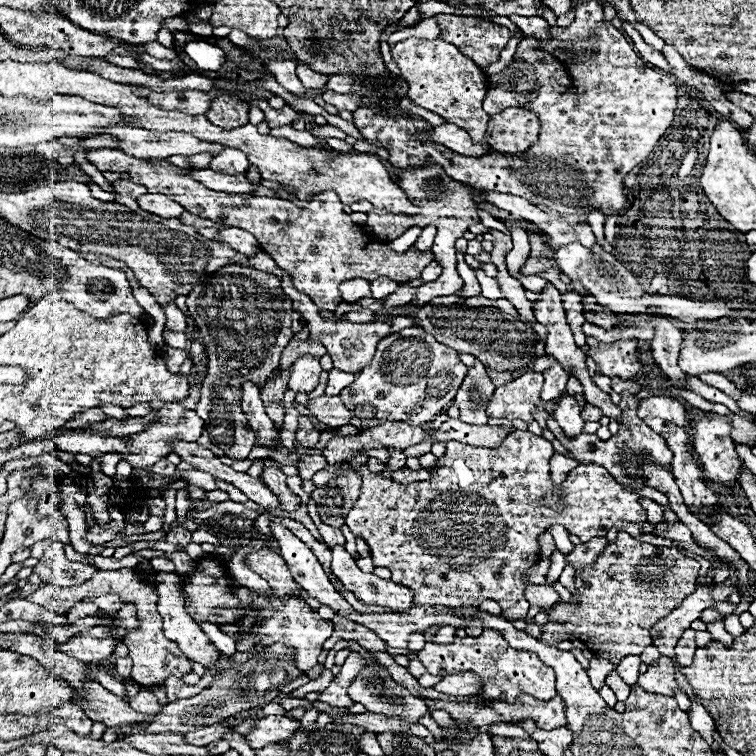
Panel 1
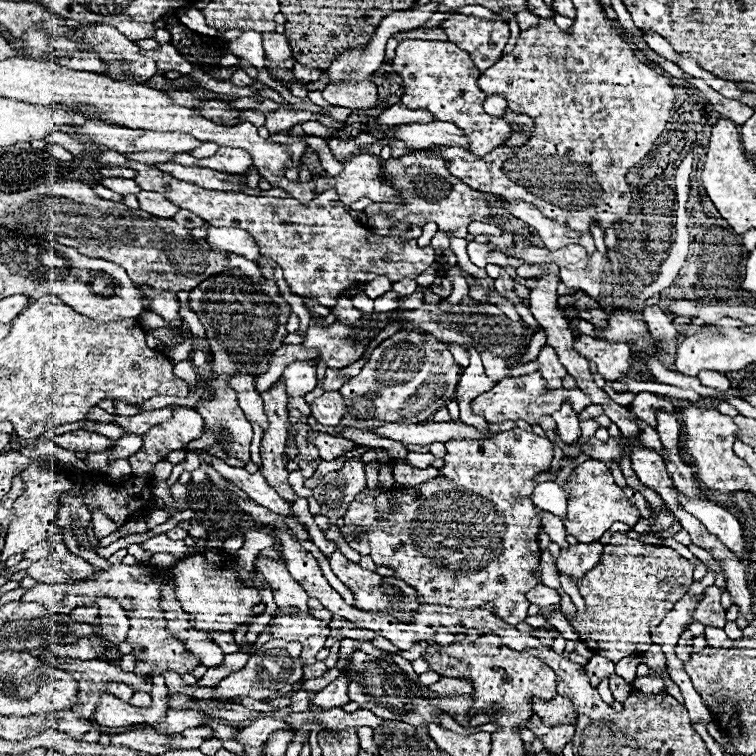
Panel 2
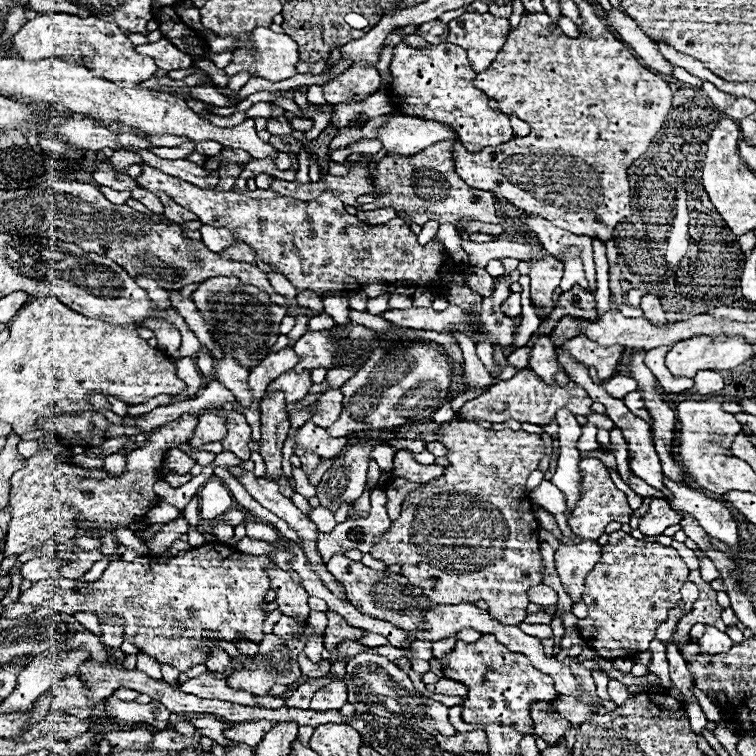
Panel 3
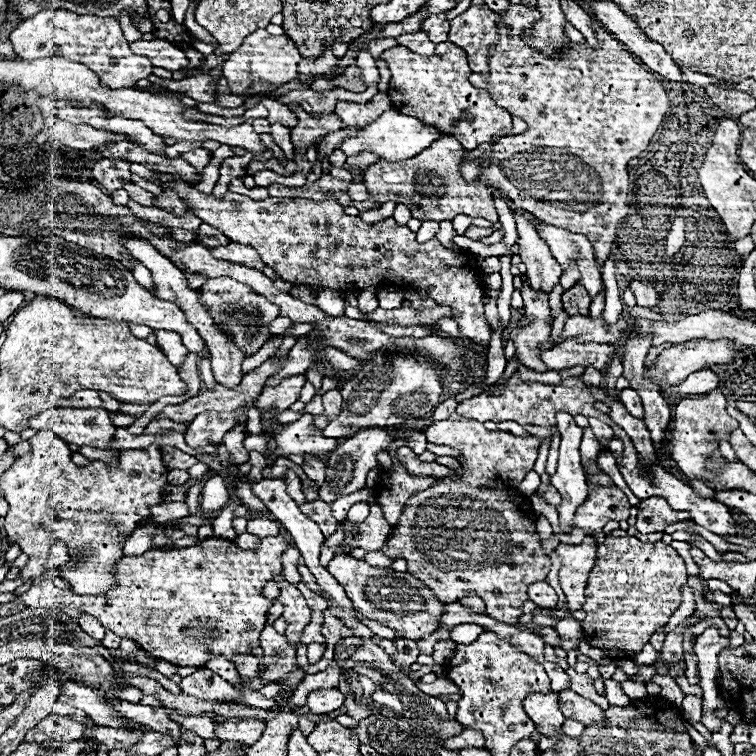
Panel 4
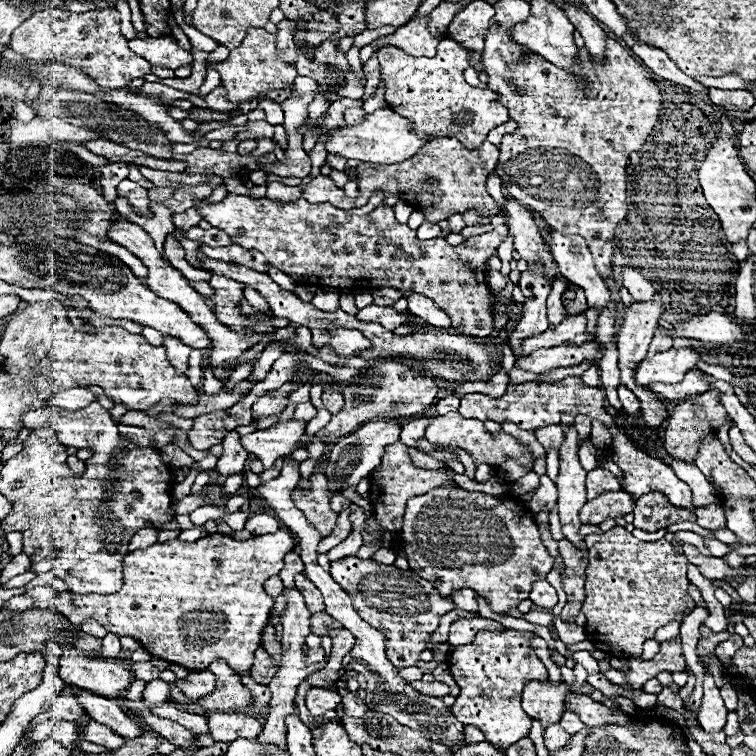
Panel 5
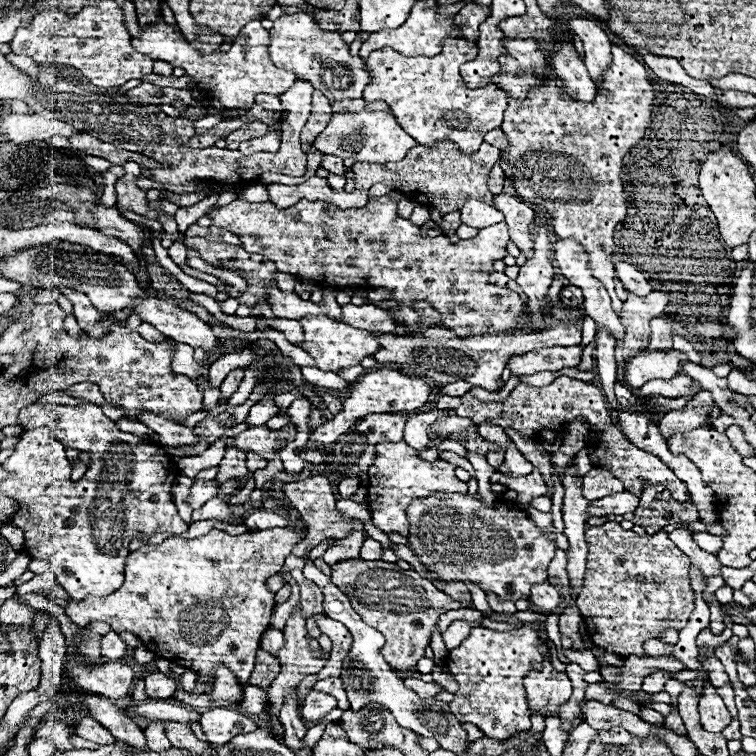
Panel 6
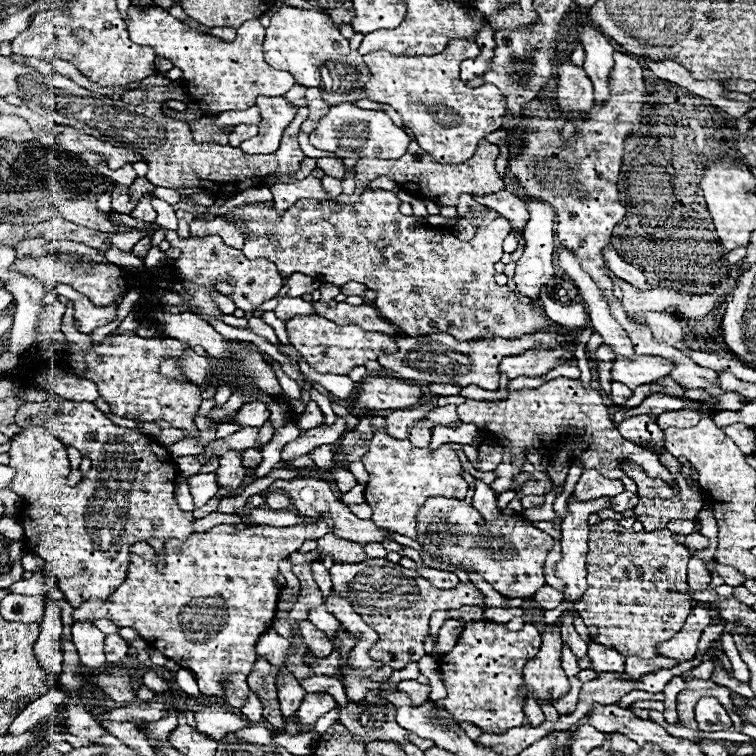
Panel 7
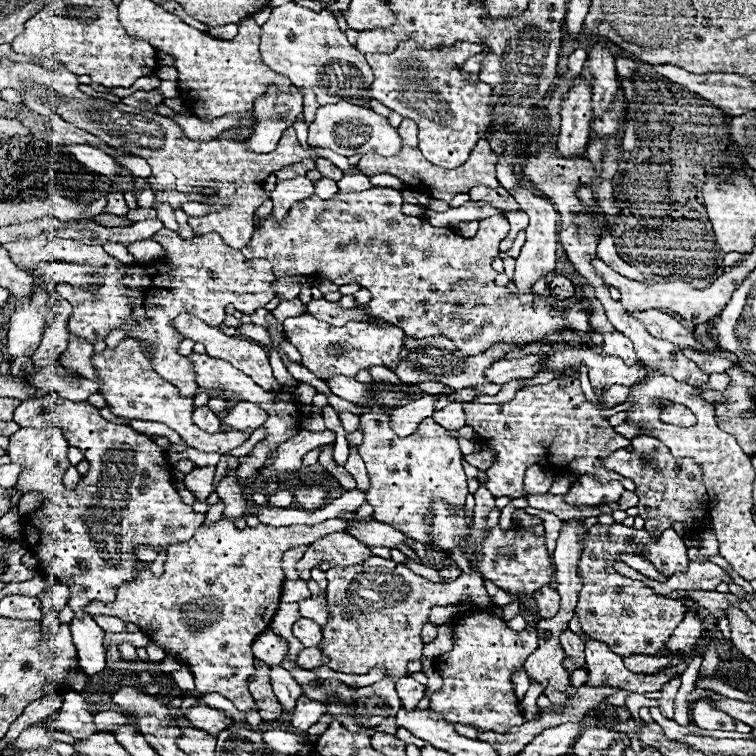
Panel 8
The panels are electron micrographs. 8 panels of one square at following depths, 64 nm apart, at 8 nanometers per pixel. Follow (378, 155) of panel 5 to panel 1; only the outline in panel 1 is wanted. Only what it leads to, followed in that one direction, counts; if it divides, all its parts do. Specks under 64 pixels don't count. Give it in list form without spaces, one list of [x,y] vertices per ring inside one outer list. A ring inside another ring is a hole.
[[[444,124],[444,126],[434,126],[430,140],[440,142],[442,146],[454,150],[456,154],[462,156],[472,156],[472,158],[482,158],[492,154],[494,150],[486,148],[484,144],[474,144],[464,130],[460,130],[456,124]]]

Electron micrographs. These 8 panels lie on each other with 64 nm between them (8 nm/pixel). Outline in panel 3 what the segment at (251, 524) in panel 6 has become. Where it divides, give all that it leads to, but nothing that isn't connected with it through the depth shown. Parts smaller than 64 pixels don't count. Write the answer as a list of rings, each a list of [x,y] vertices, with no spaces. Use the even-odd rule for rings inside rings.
[[[254,522],[246,526],[246,536],[254,538],[254,540],[264,540],[264,542],[276,542],[278,540],[278,532],[266,524],[266,522]]]

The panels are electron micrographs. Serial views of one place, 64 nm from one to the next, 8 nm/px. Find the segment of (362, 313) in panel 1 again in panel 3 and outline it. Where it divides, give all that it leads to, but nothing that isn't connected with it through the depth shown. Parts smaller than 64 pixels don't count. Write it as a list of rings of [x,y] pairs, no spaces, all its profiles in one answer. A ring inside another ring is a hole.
[[[341,292],[334,293],[324,300],[324,312],[330,314],[336,324],[346,324],[350,322],[350,306],[348,306],[348,296]]]

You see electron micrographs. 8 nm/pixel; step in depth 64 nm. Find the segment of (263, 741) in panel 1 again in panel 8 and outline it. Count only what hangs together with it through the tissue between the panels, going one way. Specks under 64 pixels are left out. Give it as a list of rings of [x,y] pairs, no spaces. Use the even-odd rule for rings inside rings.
[[[198,704],[198,706],[188,708],[184,718],[188,720],[188,724],[192,728],[198,728],[198,730],[204,730],[210,734],[220,734],[222,730],[228,730],[234,726],[234,720],[228,718],[222,710],[210,708],[206,704]]]

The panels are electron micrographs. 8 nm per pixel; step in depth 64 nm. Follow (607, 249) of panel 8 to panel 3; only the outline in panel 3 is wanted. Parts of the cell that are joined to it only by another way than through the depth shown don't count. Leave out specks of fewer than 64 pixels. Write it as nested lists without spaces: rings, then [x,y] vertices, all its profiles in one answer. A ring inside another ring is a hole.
[[[646,294],[646,296],[642,298],[642,302],[640,302],[640,308],[644,310],[644,318],[650,320],[654,326],[664,326],[664,324],[668,324],[666,312],[662,310],[658,296]]]

